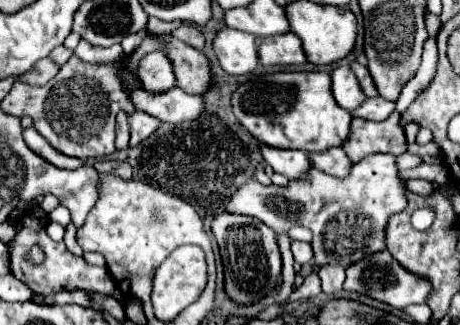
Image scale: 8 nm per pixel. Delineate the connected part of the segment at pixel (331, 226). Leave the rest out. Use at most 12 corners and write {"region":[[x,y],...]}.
{"region":[[392,154],[346,178],[310,168],[288,186],[250,178],[226,212],[274,232],[310,228],[318,266],[384,250],[404,208]]}

